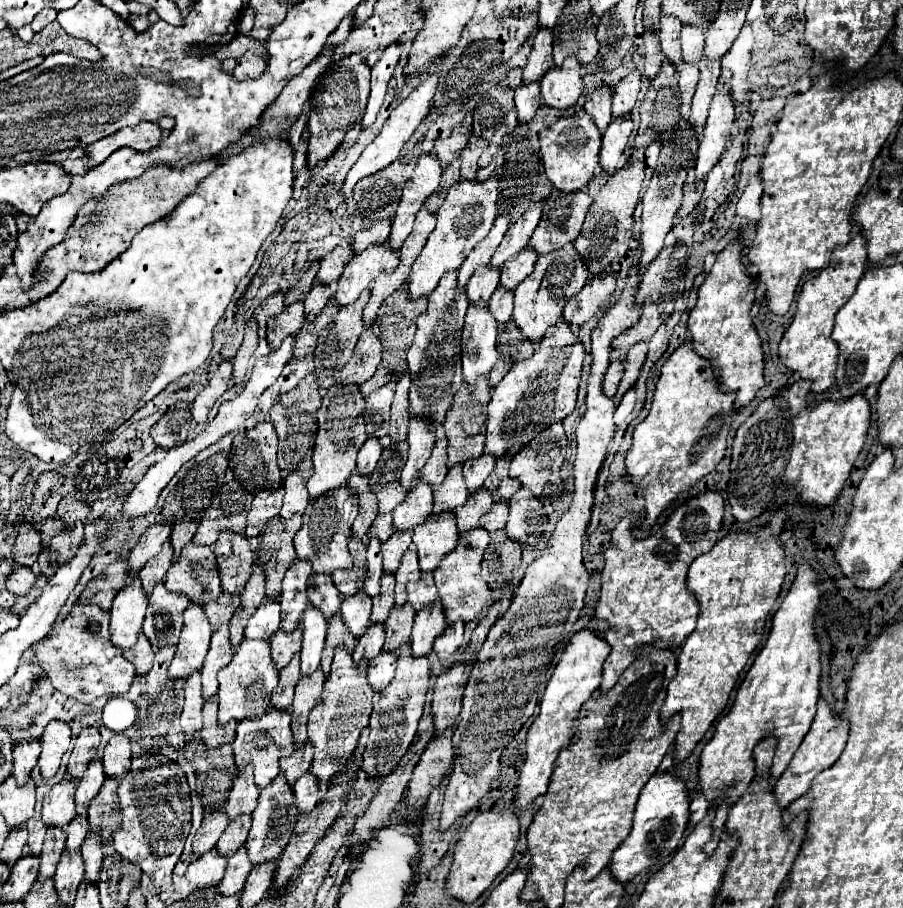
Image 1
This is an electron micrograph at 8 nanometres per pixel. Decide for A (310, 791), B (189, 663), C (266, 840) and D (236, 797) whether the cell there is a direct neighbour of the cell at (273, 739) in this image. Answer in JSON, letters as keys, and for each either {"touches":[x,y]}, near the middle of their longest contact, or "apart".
{"A":"apart","B":"apart","C":{"touches":[271,780]},"D":{"touches":[252,772]}}

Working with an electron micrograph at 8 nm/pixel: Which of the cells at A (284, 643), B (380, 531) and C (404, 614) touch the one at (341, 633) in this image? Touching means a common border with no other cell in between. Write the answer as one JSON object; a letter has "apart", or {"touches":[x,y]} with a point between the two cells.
{"A":"apart","B":"apart","C":"apart"}

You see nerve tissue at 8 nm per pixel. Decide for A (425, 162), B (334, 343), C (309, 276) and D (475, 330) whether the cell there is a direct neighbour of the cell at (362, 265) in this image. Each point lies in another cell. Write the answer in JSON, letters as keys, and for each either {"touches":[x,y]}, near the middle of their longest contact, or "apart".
{"A":{"touches":[392,247]},"B":{"touches":[356,299]},"C":"apart","D":"apart"}

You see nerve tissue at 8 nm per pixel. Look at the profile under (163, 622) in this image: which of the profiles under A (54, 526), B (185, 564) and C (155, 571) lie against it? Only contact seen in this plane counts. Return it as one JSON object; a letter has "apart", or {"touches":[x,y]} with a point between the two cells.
{"A":"apart","B":{"touches":[176,591]},"C":{"touches":[155,586]}}

